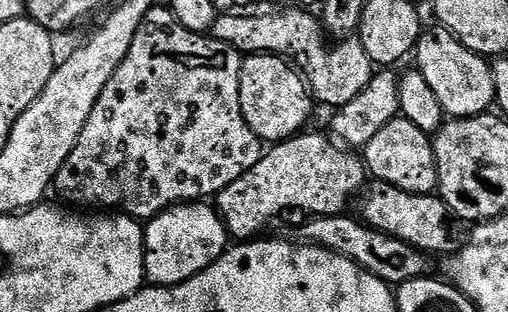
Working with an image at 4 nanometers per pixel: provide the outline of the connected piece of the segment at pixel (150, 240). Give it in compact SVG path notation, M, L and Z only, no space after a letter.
M192 202L190 204L176 204L174 208L167 208L160 216L146 221L143 237L143 270L146 279L155 286L170 286L184 284L198 272L203 272L217 259L224 255L229 247L227 227L218 211L210 203Z

